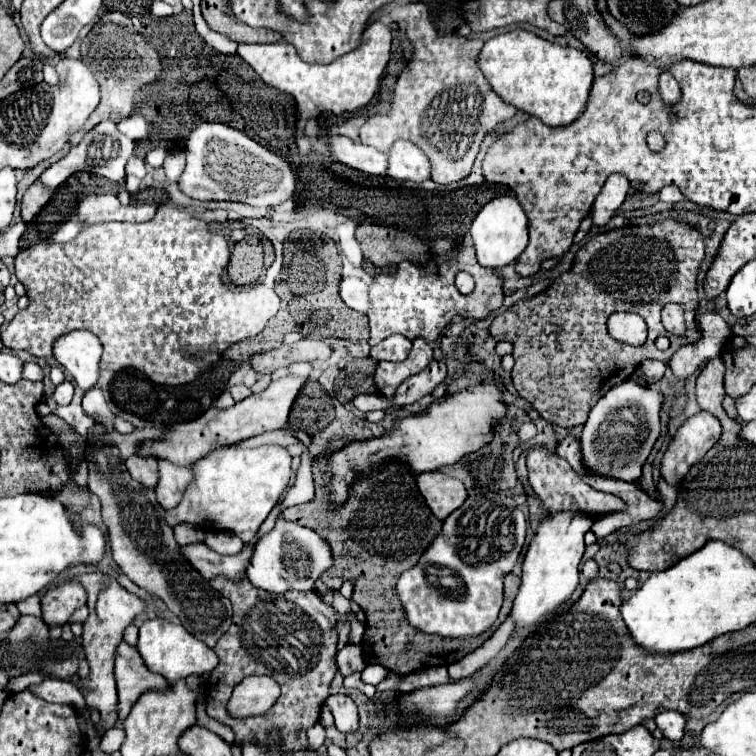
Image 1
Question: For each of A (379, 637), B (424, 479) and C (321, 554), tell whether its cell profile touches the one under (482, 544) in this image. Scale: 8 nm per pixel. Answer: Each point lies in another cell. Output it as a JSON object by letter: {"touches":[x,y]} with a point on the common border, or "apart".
{"A":{"touches":[403,609]},"B":{"touches":[456,509]},"C":"apart"}

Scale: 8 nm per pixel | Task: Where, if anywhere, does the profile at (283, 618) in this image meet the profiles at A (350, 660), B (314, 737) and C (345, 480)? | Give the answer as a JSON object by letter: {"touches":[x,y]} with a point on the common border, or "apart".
{"A":{"touches":[335,662]},"B":{"touches":[306,735]},"C":"apart"}

